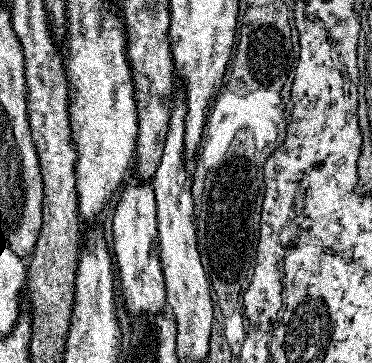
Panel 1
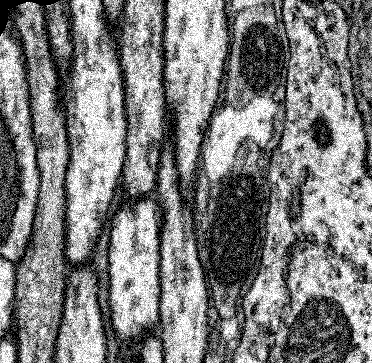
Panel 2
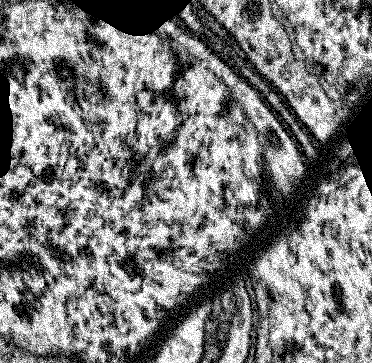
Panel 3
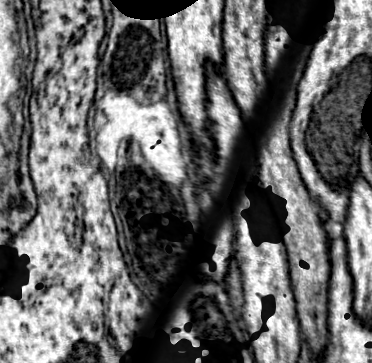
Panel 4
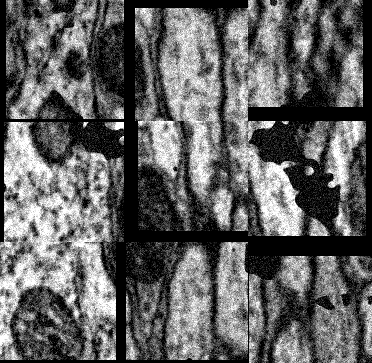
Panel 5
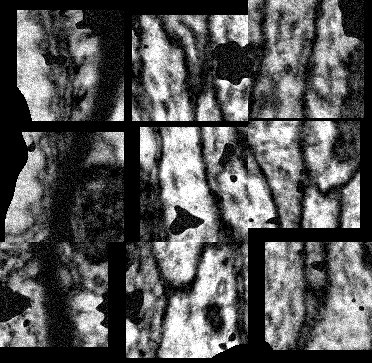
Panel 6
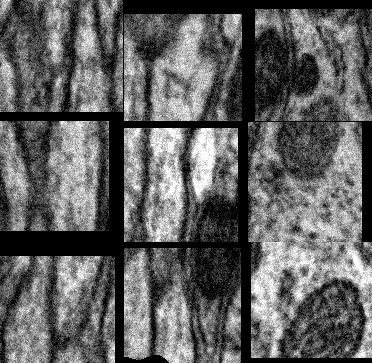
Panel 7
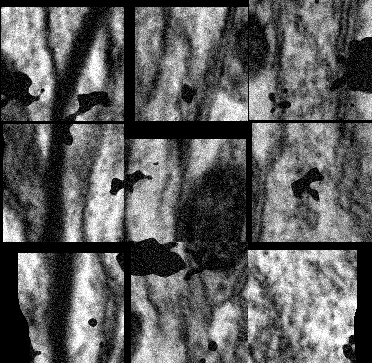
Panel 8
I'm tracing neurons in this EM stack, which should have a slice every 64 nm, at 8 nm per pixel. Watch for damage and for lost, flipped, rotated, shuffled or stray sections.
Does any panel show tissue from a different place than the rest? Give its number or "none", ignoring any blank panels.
3

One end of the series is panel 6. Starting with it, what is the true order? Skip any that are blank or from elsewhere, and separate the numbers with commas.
6, 8, 4, 1, 2, 5, 7

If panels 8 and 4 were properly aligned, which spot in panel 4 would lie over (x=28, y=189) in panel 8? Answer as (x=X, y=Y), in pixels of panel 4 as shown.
(x=325, y=158)

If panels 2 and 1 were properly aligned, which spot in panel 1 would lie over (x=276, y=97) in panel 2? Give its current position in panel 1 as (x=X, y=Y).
(x=279, y=95)

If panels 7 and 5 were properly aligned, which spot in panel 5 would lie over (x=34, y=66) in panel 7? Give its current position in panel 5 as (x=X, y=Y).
(x=325, y=62)

